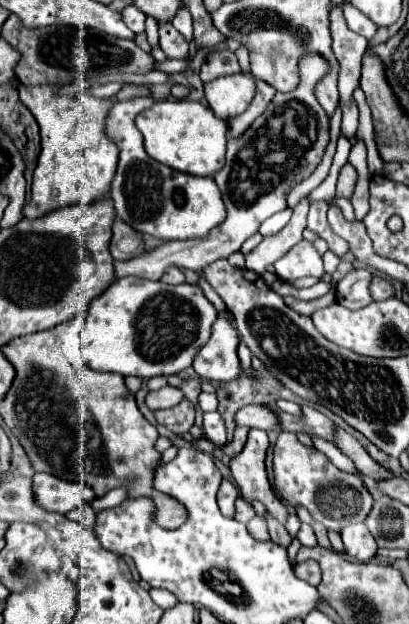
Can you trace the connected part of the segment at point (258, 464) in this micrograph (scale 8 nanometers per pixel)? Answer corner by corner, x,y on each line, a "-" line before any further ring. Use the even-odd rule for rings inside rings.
250,430
246,446
236,458
230,460
230,470
232,470
232,478
240,488
240,496
246,502
260,500
272,518
276,518
280,524
286,524
290,512
284,506
284,502
278,500
276,494
272,492
266,476
266,468
264,468
264,458
268,448
270,448
270,442
266,432

